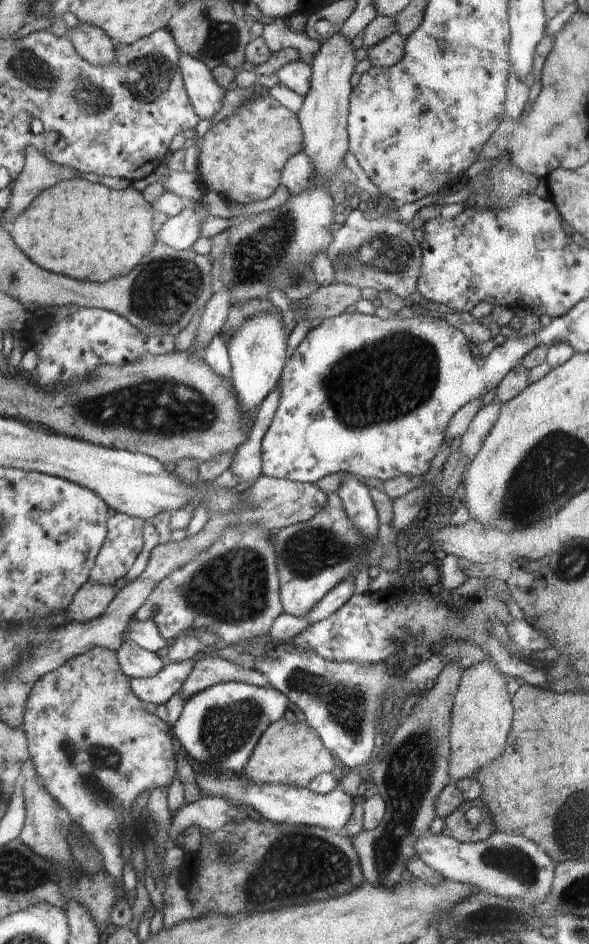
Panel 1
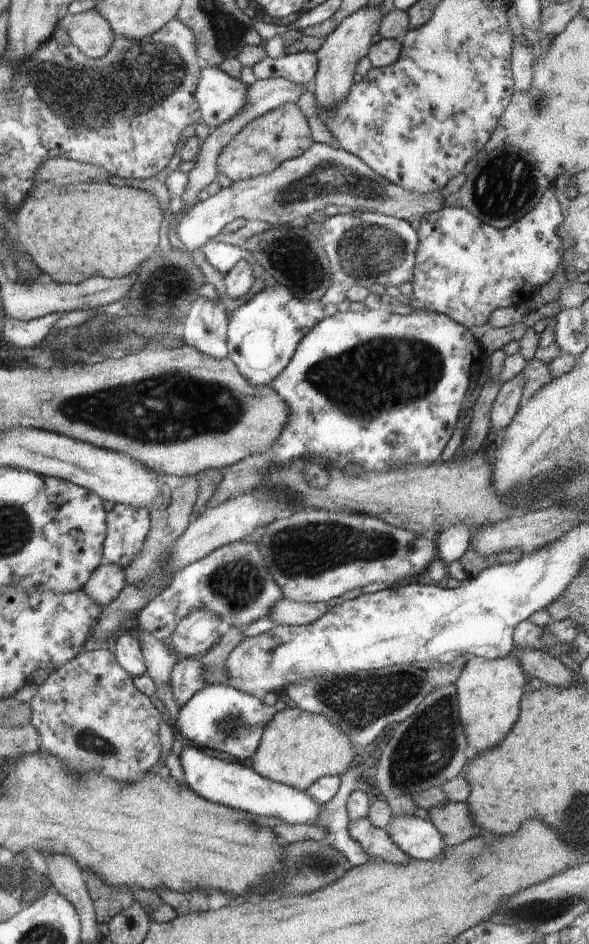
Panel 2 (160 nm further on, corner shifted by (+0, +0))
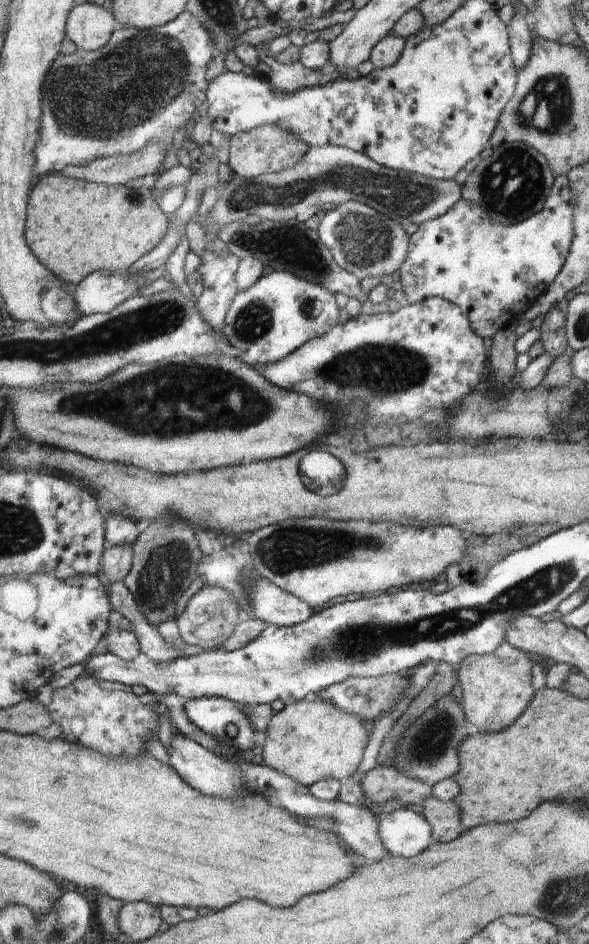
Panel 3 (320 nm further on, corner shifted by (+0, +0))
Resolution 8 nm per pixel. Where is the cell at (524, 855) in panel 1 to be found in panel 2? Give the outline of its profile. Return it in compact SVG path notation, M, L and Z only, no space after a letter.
M396 815L388 826L394 844L413 859L439 861L447 856L447 846L438 827L414 815Z

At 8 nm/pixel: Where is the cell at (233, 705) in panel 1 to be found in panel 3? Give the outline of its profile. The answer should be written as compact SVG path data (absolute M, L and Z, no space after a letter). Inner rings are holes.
M202 697L187 700L183 709L188 717L202 732L210 734L220 744L230 746L234 751L244 752L256 746L256 731L247 714L242 710L244 704L235 703L224 697ZM234 724L238 734L228 736L226 726Z

